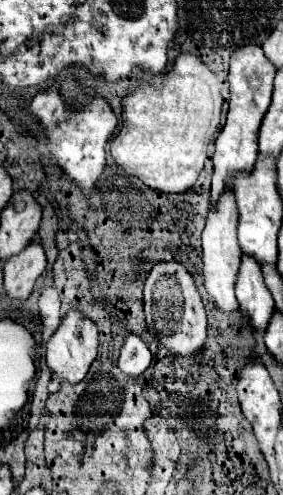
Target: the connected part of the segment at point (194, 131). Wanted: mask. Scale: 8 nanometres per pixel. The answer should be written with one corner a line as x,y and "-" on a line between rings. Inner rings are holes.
180,54
160,84
142,84
122,100
122,126
110,144
116,164
154,190
162,190
166,194
186,192
192,188
204,166
206,148
220,124
222,102
224,100
220,96
220,82
216,74
204,66
200,58
192,54

